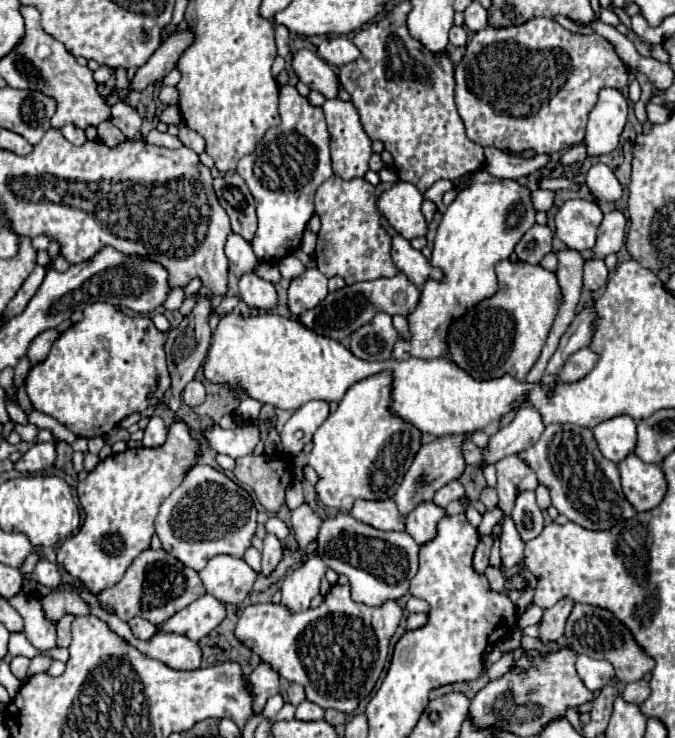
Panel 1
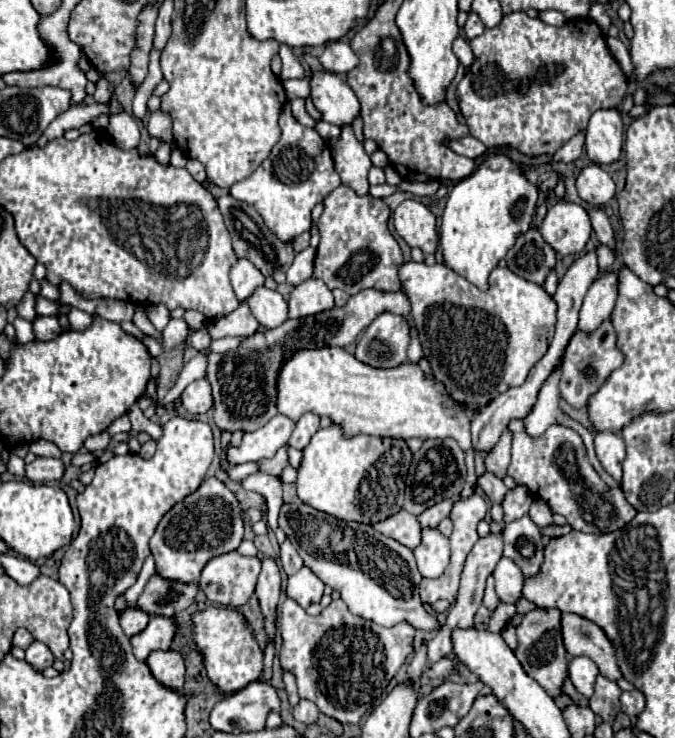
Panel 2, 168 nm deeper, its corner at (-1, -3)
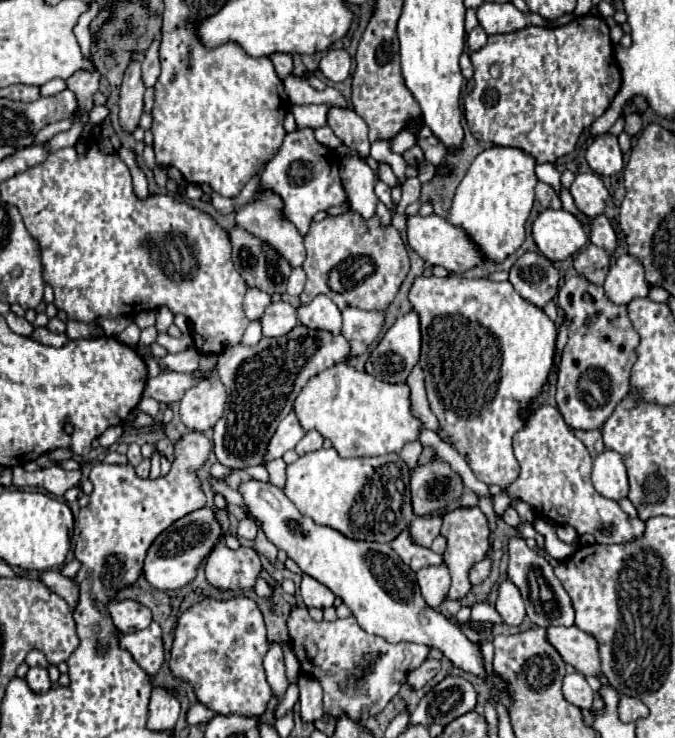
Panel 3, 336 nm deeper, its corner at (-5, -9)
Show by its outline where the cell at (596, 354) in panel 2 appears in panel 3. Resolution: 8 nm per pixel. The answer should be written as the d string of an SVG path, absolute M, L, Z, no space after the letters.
M570 278L558 292L558 304L564 310L566 316L570 316L570 340L562 354L562 364L558 370L558 382L556 382L556 402L558 410L562 412L566 424L570 428L580 430L592 430L602 426L610 414L614 412L616 404L628 394L630 388L630 370L636 362L634 348L638 346L638 332L634 332L634 326L630 324L630 318L626 314L626 306L616 306L606 300L602 286L594 286L584 278Z

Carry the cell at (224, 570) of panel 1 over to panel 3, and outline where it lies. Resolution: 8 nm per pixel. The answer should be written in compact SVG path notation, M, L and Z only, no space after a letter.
M216 546L206 560L206 580L220 590L248 592L260 578L262 564L252 548L238 548L236 552L228 546Z

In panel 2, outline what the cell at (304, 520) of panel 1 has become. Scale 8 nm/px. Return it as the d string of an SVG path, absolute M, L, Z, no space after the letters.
M288 540L280 546L280 564L288 576L296 574L302 568L302 558L298 556L298 552L294 550L294 546Z

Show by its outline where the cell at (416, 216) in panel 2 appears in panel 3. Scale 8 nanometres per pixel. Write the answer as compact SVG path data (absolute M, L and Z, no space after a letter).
M414 214L414 216L408 216L406 230L408 230L410 248L430 266L440 264L452 274L462 274L462 272L482 264L482 256L480 256L478 248L468 240L468 236L462 232L462 228L452 226L446 218L440 218L436 214L432 214L432 216Z

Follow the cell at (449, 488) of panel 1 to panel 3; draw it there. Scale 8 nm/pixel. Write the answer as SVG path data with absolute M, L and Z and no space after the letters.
M440 514L430 516L430 518L428 516L418 516L410 522L410 534L414 536L414 542L422 544L426 548L440 534L440 528L442 528L442 516Z

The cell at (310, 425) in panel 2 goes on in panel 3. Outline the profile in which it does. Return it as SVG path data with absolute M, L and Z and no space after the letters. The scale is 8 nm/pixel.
M308 430L306 436L296 444L296 452L298 452L298 456L304 456L306 452L312 452L312 450L322 448L322 442L324 442L324 438L322 438L320 432Z

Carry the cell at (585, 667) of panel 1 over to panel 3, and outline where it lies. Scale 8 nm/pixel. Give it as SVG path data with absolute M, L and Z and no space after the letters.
M572 672L572 674L564 676L562 692L564 692L566 700L570 700L574 706L578 706L578 708L592 708L594 692L592 692L588 680L580 672Z

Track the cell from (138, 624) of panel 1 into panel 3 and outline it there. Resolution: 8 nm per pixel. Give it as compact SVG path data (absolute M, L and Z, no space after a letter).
M116 600L114 604L110 604L110 616L120 632L144 630L152 622L152 612L134 600Z

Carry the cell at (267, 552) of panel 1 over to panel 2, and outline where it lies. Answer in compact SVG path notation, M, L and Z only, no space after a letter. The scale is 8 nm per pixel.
M268 558L262 562L262 572L258 576L256 592L262 616L264 616L264 630L268 640L274 642L276 638L276 606L278 606L278 596L280 596L280 568L276 560Z

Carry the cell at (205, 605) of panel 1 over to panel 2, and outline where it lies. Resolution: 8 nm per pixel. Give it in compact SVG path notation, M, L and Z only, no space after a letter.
M152 616L148 626L130 638L132 652L140 662L146 662L150 652L168 650L174 634L176 634L176 622L172 618Z

